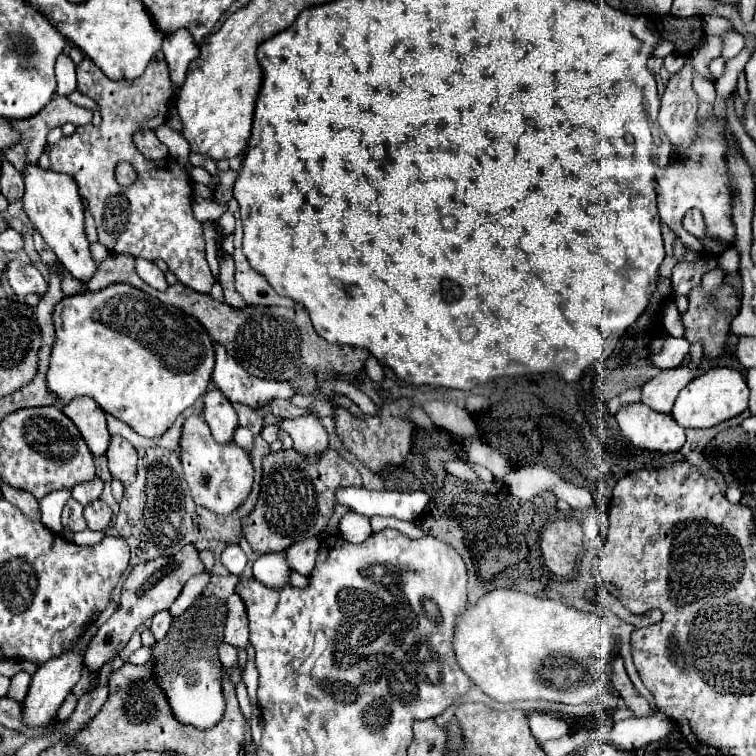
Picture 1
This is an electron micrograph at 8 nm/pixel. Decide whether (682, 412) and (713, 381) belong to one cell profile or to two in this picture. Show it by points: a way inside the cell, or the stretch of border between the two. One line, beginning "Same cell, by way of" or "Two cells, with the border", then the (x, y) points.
Same cell, by way of (696, 398)

